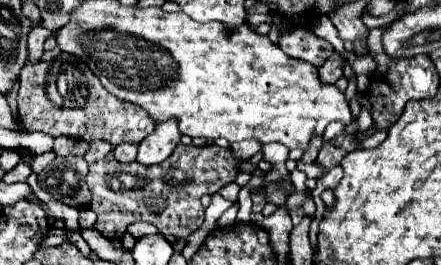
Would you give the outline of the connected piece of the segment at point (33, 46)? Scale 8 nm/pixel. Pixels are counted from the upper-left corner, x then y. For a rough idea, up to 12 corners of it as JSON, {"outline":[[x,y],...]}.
{"outline":[[34,27],[28,35],[30,65],[42,59],[44,41],[52,33]]}

